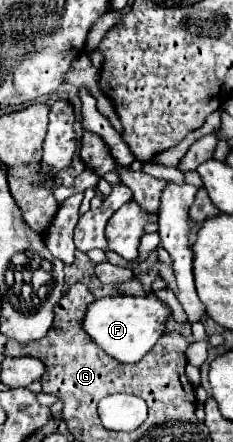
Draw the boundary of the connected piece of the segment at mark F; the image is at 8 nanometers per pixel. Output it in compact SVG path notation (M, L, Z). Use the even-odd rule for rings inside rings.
M110 296L96 300L90 304L84 316L84 330L92 336L92 340L102 346L110 356L120 362L138 362L146 352L154 348L158 338L166 330L166 320L170 316L170 308L162 304L156 296Z

